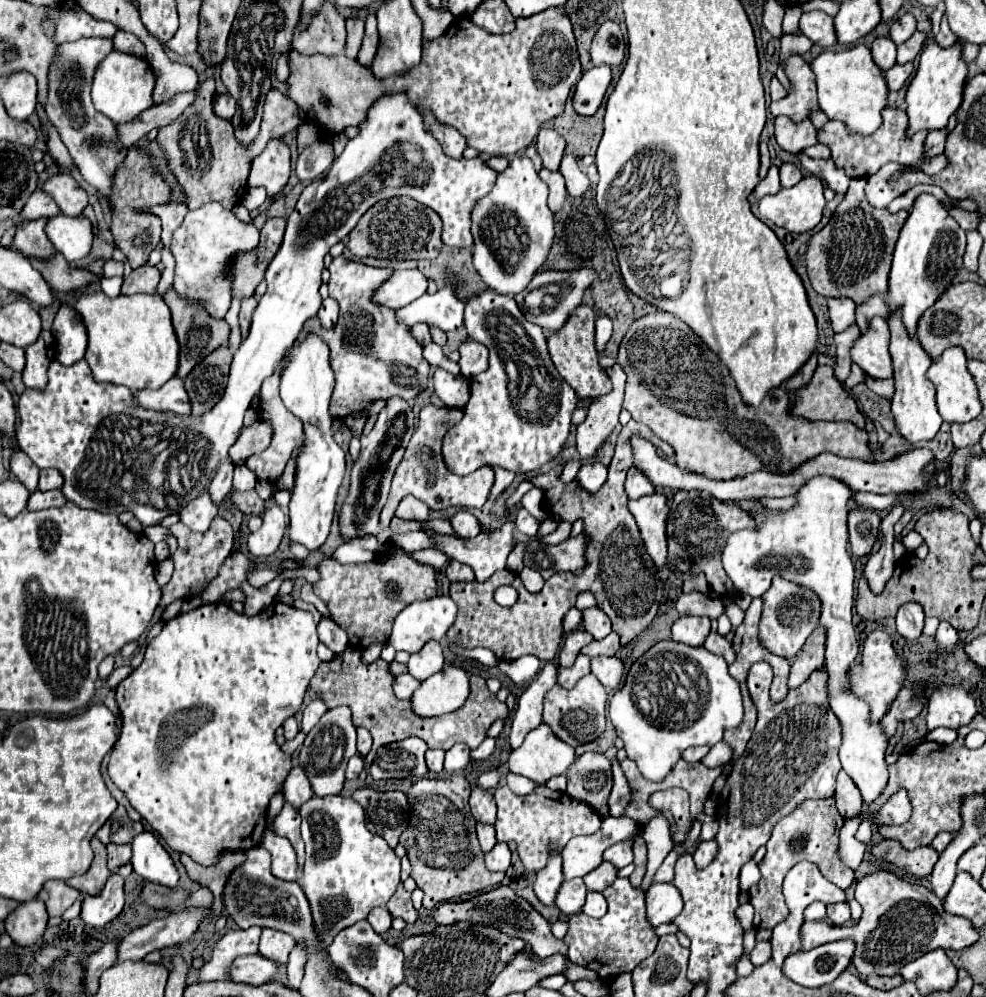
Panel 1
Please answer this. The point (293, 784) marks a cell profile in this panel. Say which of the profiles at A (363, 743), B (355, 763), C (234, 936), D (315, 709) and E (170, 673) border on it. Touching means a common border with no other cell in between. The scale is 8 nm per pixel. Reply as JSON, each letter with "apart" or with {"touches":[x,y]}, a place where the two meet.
{"A":"apart","B":"apart","C":"apart","D":"apart","E":{"touches":[286,778]}}

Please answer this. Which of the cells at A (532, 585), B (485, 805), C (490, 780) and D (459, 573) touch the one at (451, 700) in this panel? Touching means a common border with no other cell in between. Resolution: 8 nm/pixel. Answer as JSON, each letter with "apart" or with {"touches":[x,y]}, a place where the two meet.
{"A":"apart","B":"apart","C":"apart","D":"apart"}

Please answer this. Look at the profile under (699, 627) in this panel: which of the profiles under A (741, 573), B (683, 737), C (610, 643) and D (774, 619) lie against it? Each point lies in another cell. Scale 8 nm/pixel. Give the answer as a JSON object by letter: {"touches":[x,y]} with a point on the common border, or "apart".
{"A":"apart","B":{"touches":[685,644]},"C":"apart","D":"apart"}

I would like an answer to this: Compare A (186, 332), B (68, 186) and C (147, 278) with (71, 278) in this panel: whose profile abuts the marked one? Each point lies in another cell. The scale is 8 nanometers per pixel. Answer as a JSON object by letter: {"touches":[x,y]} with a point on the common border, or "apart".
{"A":"apart","B":"apart","C":"apart"}

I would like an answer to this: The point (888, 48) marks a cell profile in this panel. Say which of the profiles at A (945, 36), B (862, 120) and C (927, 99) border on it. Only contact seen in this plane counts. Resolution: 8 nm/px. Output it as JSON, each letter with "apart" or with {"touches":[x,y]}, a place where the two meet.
{"A":"apart","B":{"touches":[874,61]},"C":"apart"}

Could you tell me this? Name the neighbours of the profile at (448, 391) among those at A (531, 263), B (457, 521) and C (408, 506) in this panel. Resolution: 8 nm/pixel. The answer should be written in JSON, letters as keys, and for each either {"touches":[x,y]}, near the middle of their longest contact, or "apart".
{"A":"apart","B":"apart","C":"apart"}

